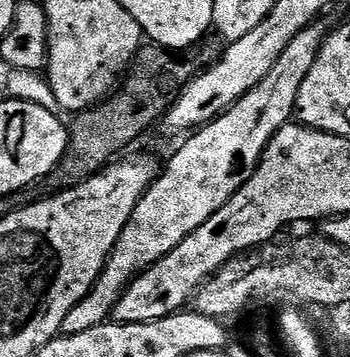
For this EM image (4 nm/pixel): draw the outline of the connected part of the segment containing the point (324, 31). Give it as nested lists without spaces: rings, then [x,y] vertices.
[[[314,22],[299,30],[299,34],[295,34],[295,38],[287,42],[287,50],[279,54],[279,62],[275,62],[271,74],[267,74],[267,78],[263,78],[259,86],[251,89],[238,104],[232,104],[222,116],[196,129],[188,137],[190,140],[170,158],[169,165],[166,168],[164,165],[163,171],[150,184],[141,201],[135,206],[135,210],[129,213],[127,226],[123,234],[119,234],[119,242],[115,242],[113,253],[109,255],[109,261],[101,271],[101,276],[94,282],[93,289],[73,307],[71,314],[67,314],[67,318],[63,318],[60,335],[83,334],[83,330],[91,330],[95,326],[106,323],[112,317],[119,298],[125,293],[125,287],[131,283],[137,273],[145,271],[154,262],[163,259],[171,250],[175,250],[175,246],[179,246],[183,238],[199,230],[199,226],[203,226],[203,222],[207,222],[211,214],[220,210],[249,181],[273,135],[284,124],[294,119],[299,86],[303,86],[303,78],[307,78],[311,66],[315,66],[315,58],[319,58],[319,50],[331,31],[330,25],[321,23]]]

